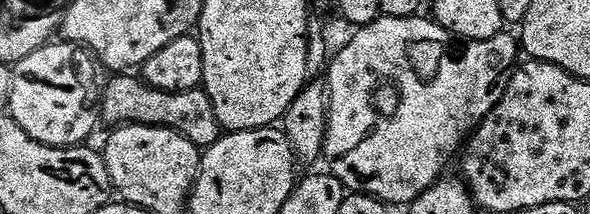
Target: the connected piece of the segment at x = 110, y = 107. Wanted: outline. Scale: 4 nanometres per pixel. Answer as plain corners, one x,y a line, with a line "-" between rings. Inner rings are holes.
116,75
104,86
102,117
111,123
147,123
149,125
167,125
169,129
178,129
198,147
213,145
222,135
214,107
203,88
188,89
185,93
163,93
145,85
136,75

